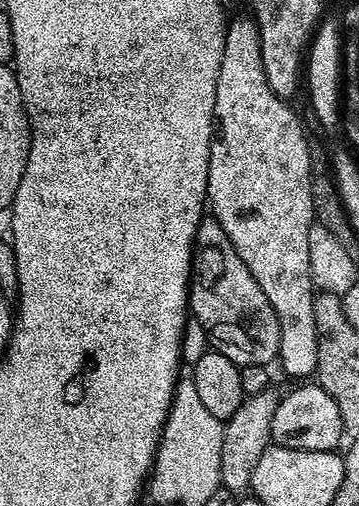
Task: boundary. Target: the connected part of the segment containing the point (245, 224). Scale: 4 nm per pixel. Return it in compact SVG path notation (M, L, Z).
M250 21L235 22L231 27L226 27L221 38L221 49L219 50L219 71L215 81L215 121L217 123L217 137L211 143L211 155L209 156L209 176L207 177L207 201L209 203L210 217L225 228L225 236L237 248L237 256L245 260L245 268L253 272L253 280L261 284L261 292L273 304L273 312L277 312L277 324L281 332L279 341L278 365L283 365L283 370L295 380L307 380L317 371L317 324L315 323L315 300L317 297L317 287L315 281L311 279L311 269L309 268L309 228L317 221L315 209L313 208L313 196L311 195L311 152L312 147L307 146L307 134L303 131L303 126L299 123L297 115L291 111L292 103L286 98L278 98L269 88L269 80L265 80L265 68L261 60L261 50L259 48L259 38L257 31Z

